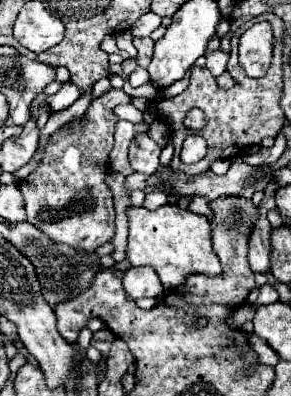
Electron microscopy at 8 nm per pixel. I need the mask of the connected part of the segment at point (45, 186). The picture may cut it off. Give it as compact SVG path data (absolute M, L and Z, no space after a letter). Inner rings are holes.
M109 89L89 105L81 131L69 131L65 127L57 129L49 137L37 169L17 185L23 193L27 221L49 235L55 243L67 243L93 253L115 235L113 195L105 177L109 171L109 151L113 147L115 123L119 121L113 115L113 107L119 103L131 103L131 97L121 89ZM61 209L65 209L65 213L59 213Z

